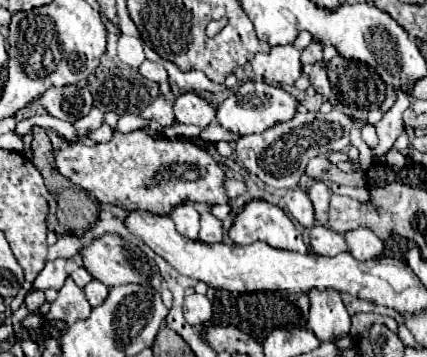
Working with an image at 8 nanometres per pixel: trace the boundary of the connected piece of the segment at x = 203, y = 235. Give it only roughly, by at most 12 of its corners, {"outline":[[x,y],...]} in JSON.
{"outline":[[208,211],[200,215],[200,235],[204,243],[224,239],[220,221]]}

